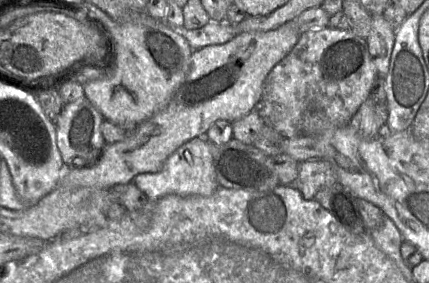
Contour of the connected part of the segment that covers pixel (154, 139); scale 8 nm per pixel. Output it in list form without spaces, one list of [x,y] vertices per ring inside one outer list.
[[[289,21],[270,31],[243,32],[226,43],[193,50],[188,76],[169,104],[136,126],[129,137],[106,145],[92,165],[65,168],[58,186],[113,188],[133,182],[139,174],[160,171],[172,153],[195,137],[205,137],[215,121],[234,122],[256,109],[268,74],[300,35],[295,23]]]

